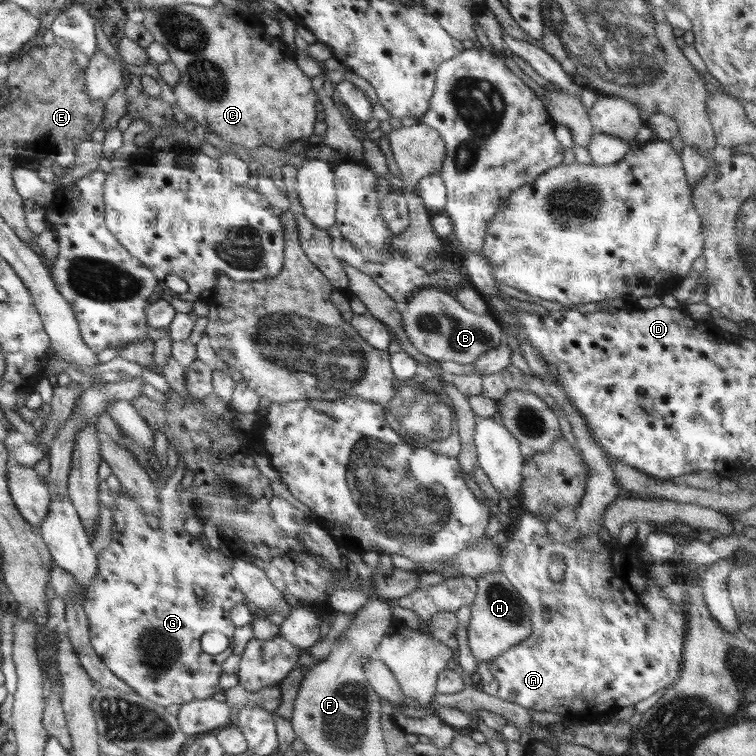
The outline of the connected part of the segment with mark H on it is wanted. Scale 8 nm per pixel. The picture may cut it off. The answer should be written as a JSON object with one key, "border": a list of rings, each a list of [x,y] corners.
{"border":[[[490,572],[477,580],[477,593],[471,605],[471,619],[465,627],[468,648],[477,662],[489,662],[520,644],[532,634],[531,608],[502,572]]]}

